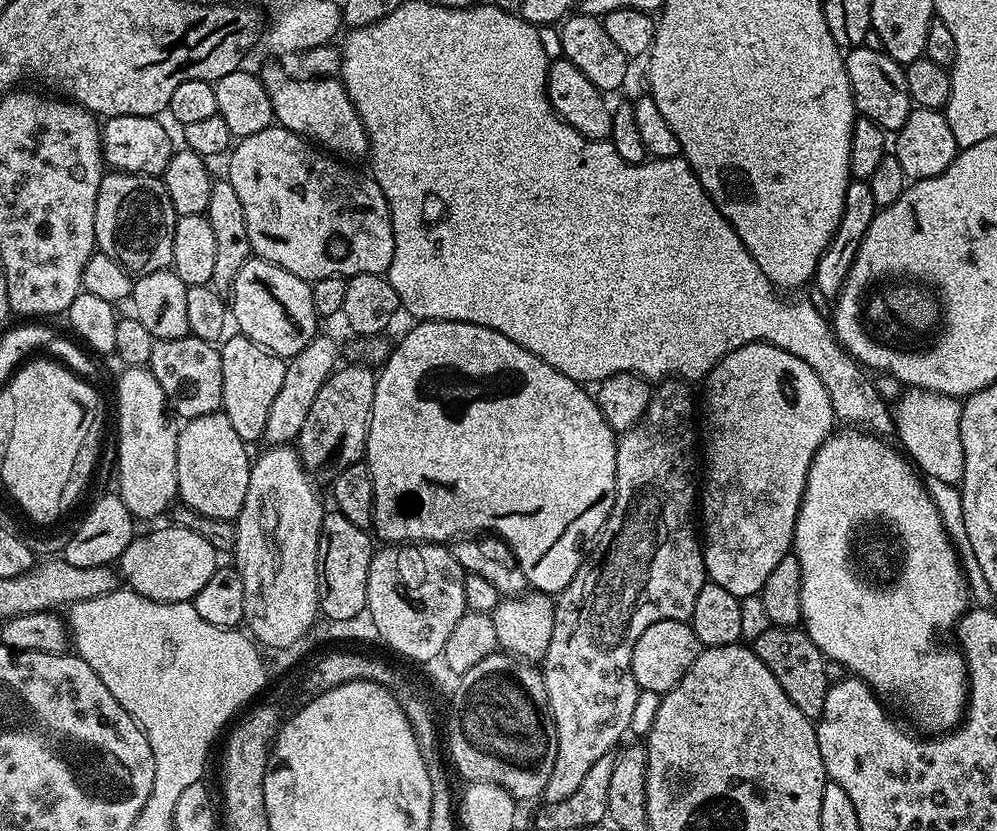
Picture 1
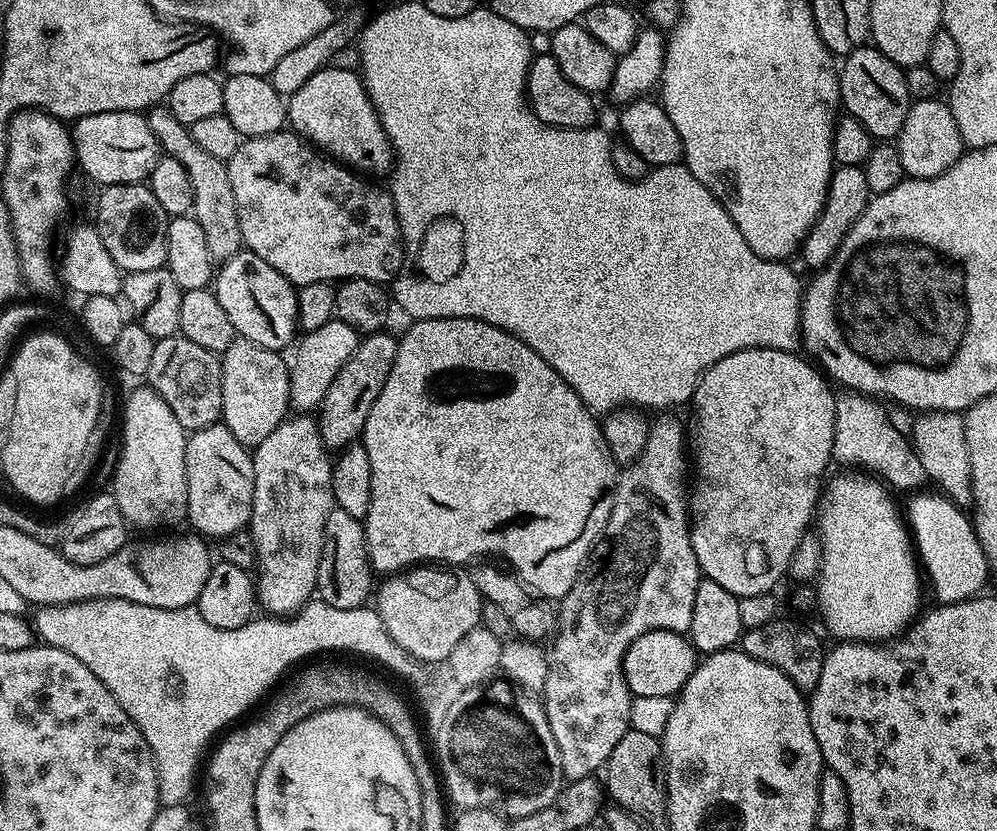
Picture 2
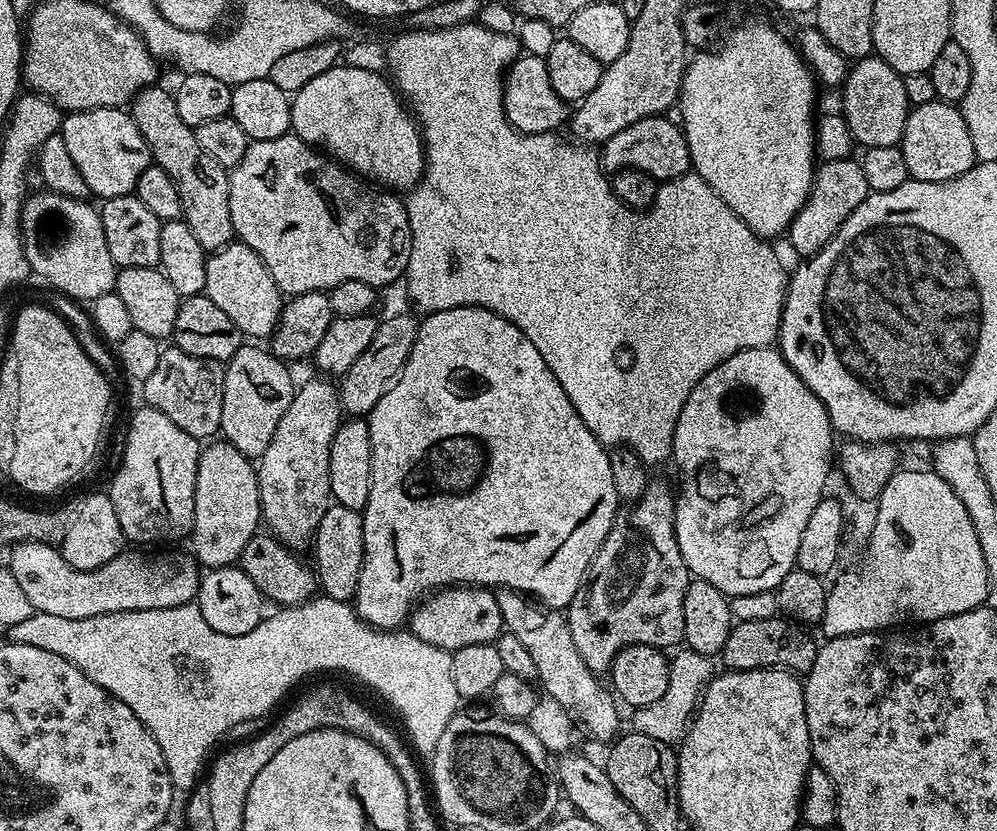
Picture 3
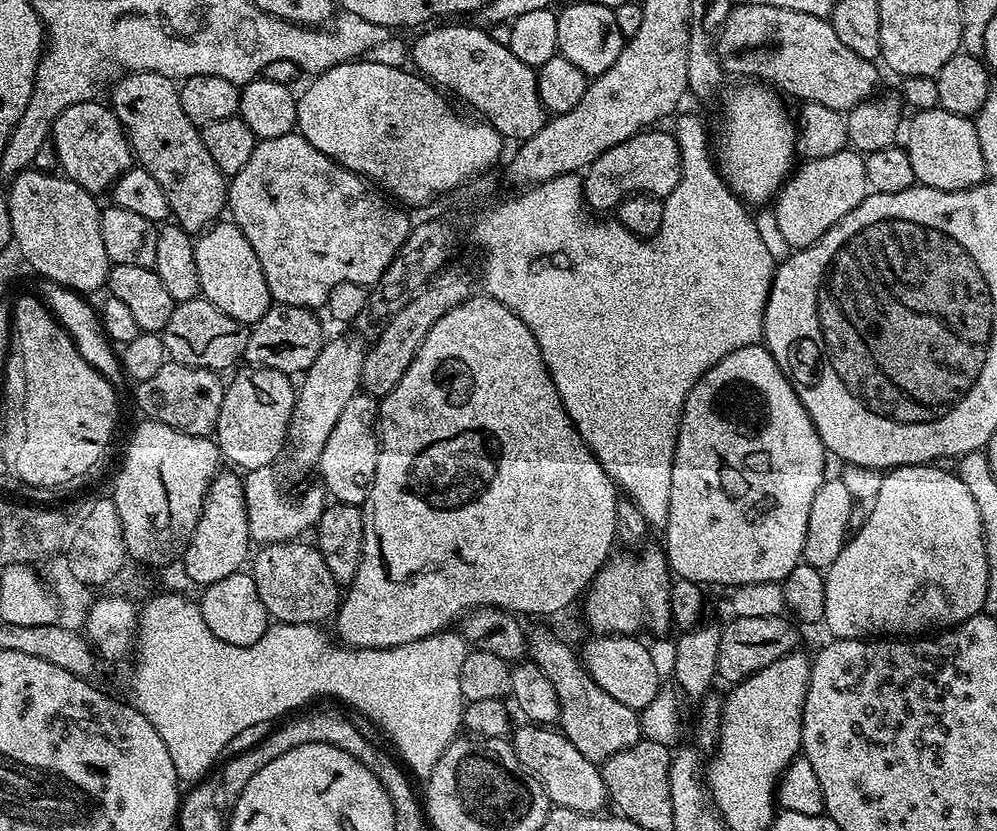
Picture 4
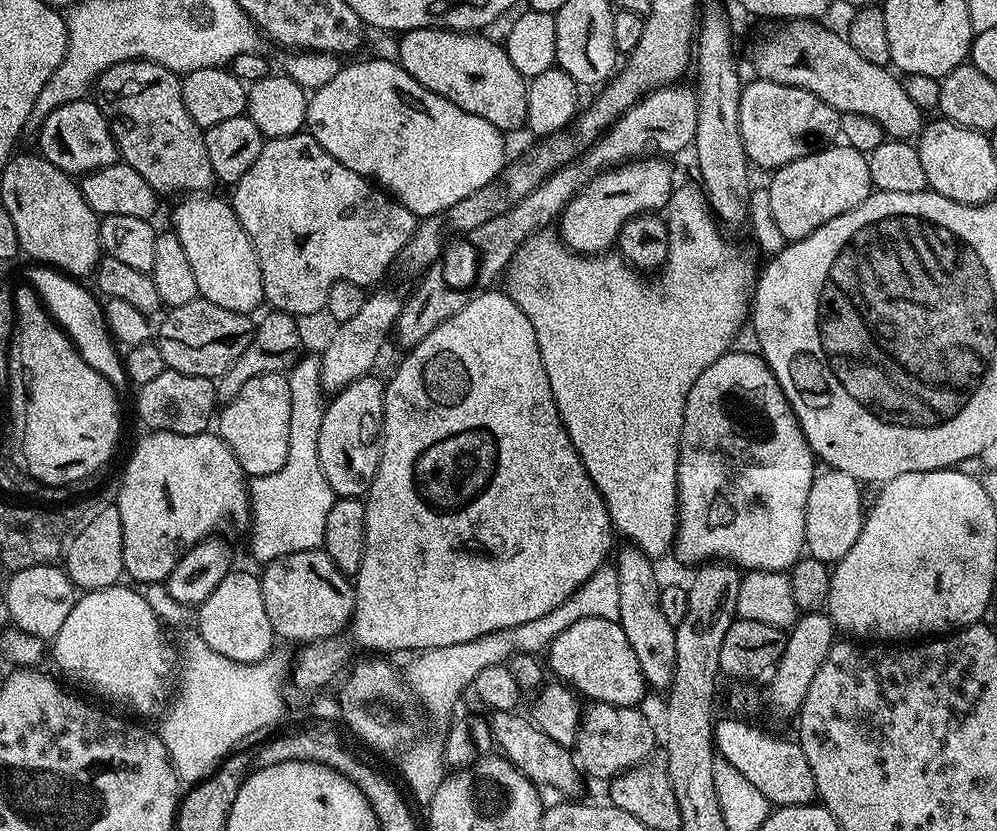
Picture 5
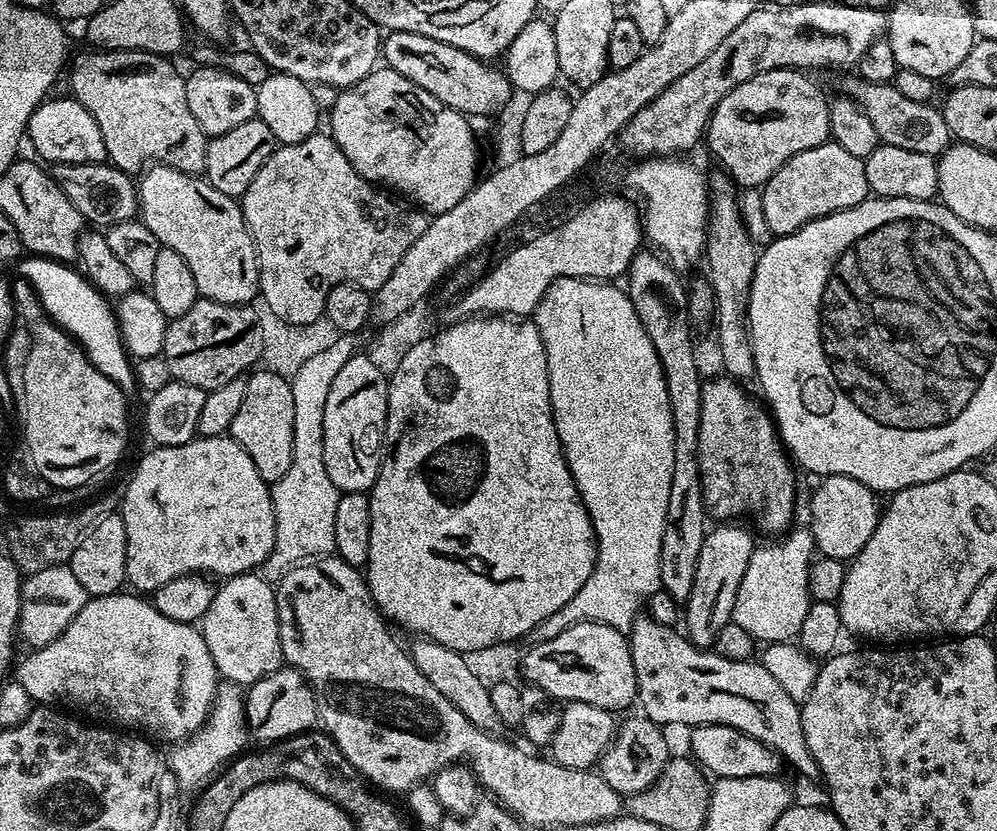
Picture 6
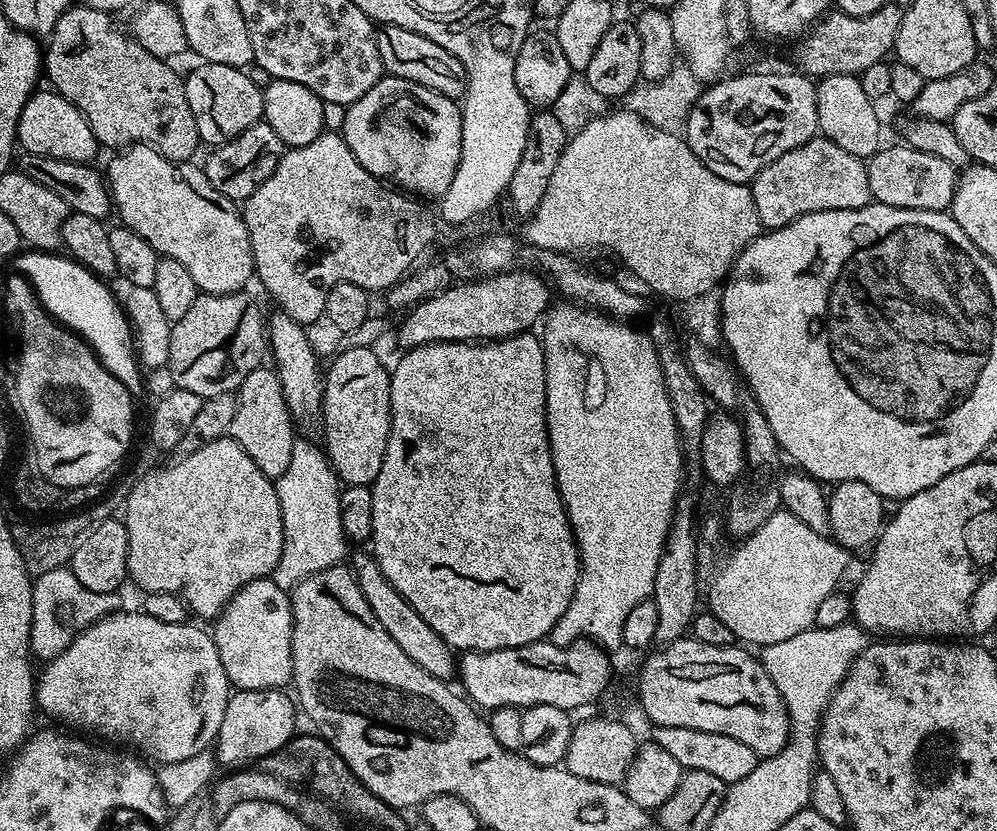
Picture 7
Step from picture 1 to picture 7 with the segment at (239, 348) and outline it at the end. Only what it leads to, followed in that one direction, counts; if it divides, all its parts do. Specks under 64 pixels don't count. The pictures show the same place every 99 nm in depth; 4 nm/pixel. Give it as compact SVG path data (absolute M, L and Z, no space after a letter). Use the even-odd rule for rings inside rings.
M261 366L246 374L234 395L236 409L228 436L238 446L242 446L242 450L246 450L246 454L254 462L254 466L262 470L262 474L275 482L289 469L291 451L298 439L297 433L292 433L294 419L283 394L282 382L271 367Z

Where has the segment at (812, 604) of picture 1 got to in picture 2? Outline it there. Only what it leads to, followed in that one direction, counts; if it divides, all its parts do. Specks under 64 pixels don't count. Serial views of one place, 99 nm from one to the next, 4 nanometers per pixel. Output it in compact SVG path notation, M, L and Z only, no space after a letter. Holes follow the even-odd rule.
M860 474L844 475L848 476L827 485L818 508L822 562L815 599L829 634L837 641L887 642L921 615L922 572L905 517L888 497L889 489Z

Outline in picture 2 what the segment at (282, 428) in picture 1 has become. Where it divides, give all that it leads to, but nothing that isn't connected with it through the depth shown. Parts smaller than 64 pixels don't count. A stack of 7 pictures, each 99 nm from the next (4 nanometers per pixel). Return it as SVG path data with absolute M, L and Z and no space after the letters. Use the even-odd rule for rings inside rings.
M333 318L319 330L305 333L299 341L296 358L291 361L289 372L290 380L290 406L300 414L308 414L319 409L325 400L326 391L337 377L339 370L355 354L360 341L360 334L352 327Z

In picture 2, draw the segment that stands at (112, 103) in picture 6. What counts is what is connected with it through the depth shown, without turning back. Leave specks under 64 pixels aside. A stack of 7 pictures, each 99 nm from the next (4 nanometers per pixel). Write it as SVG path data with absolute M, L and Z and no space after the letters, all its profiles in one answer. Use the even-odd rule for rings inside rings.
M157 106L151 109L147 113L147 118L150 130L160 144L161 149L167 155L178 158L178 162L182 162L192 187L191 215L196 217L198 226L202 226L202 230L206 234L206 247L210 249L210 258L217 265L224 265L244 248L242 226L238 226L238 206L234 202L234 186L230 186L230 174L228 173L227 163L218 158L213 158L210 154L206 154L206 150L202 150L202 146L198 146L198 142L194 142L189 125L178 122L178 118L172 116L172 112L167 106Z

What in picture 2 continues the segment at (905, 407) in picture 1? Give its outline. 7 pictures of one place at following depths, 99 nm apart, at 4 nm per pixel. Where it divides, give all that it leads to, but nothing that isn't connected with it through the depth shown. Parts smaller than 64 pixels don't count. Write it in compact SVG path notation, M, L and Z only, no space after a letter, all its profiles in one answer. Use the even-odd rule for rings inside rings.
M933 413L919 418L913 432L910 432L910 438L925 477L931 483L938 484L939 491L952 503L963 508L969 507L972 502L972 471L963 419L957 413Z

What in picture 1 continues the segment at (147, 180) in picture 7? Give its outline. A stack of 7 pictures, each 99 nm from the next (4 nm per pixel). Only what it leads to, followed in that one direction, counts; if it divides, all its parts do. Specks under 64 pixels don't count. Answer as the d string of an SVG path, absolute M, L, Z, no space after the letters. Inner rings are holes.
M249 258L238 270L230 293L230 316L240 327L239 335L249 336L255 344L281 358L296 356L318 335L312 284L259 258Z

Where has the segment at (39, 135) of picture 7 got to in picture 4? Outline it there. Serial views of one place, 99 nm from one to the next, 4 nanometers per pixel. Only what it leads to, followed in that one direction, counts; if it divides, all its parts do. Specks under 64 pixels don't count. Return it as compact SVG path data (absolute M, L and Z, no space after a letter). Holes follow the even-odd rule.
M84 100L81 104L70 106L62 110L62 114L56 116L52 123L52 135L50 137L51 147L56 147L56 160L60 163L59 171L68 179L73 180L78 186L93 194L107 193L115 184L123 172L133 167L134 157L132 148L128 145L128 135L120 124L120 119L107 103L100 104L96 100Z

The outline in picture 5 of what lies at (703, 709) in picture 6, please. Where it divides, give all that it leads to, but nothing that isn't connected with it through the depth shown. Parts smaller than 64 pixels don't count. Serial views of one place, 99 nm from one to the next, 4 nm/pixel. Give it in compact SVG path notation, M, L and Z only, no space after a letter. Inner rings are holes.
M628 546L628 549L617 555L614 567L618 574L618 614L622 630L626 630L626 638L630 646L634 646L634 654L638 654L638 664L642 666L645 685L649 689L672 687L672 679L676 674L676 630L673 624L666 622L666 614L662 614L660 605L661 581L656 581L656 568L653 557L647 556L641 548Z

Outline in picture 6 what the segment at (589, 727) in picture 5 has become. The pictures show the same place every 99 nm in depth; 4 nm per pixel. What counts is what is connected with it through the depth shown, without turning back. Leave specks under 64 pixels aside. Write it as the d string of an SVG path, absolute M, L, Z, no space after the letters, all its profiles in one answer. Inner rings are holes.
M640 714L617 727L616 735L598 761L598 771L611 789L621 796L629 796L648 789L661 776L672 756L672 750L661 725Z

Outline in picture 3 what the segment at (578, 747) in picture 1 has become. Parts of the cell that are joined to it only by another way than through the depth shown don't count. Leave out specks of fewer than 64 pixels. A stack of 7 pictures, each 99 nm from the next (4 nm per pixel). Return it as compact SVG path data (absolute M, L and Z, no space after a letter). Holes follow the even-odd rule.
M649 483L640 500L629 508L632 509L621 511L612 523L610 534L606 534L598 554L588 567L588 575L584 577L578 594L574 594L566 609L566 619L578 654L595 674L607 673L616 655L632 644L679 645L684 638L682 598L686 598L690 573L686 562L682 562L682 550L678 550L674 534L676 502L673 489L664 484Z

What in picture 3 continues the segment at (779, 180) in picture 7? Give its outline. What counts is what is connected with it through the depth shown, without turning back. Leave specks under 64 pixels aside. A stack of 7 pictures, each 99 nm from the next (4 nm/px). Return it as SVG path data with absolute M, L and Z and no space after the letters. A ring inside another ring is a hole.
M859 159L823 161L812 177L812 189L807 202L802 206L802 210L798 210L798 214L788 226L787 240L794 242L802 258L813 256L828 245L834 234L838 234L842 222L846 222L846 218L850 218L850 214L854 214L854 210L862 206L868 193L866 174L862 174Z

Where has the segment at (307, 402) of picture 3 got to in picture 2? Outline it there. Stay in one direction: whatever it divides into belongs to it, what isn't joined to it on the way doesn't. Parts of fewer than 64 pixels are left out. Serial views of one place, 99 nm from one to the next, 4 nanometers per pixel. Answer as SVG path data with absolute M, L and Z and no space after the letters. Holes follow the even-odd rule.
M296 414L291 418L285 418L282 423L276 427L274 434L270 434L262 443L260 443L252 452L252 465L254 466L254 502L252 503L252 518L250 521L250 531L252 541L256 547L256 562L260 580L255 581L254 587L258 593L258 604L261 609L265 608L265 613L271 614L276 618L292 618L296 613L313 599L316 592L316 579L318 578L318 566L322 558L322 542L324 541L324 531L326 530L326 518L330 518L334 507L332 498L332 466L329 449L324 447L324 440L320 436L319 423L311 415Z

